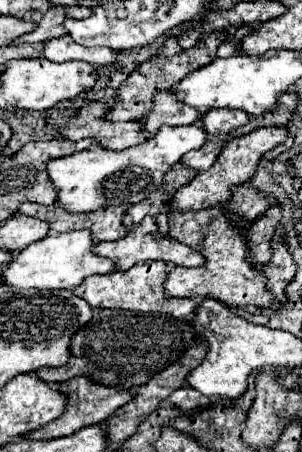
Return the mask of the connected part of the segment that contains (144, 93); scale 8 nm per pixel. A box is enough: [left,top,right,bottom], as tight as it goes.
[106,30,230,120]

